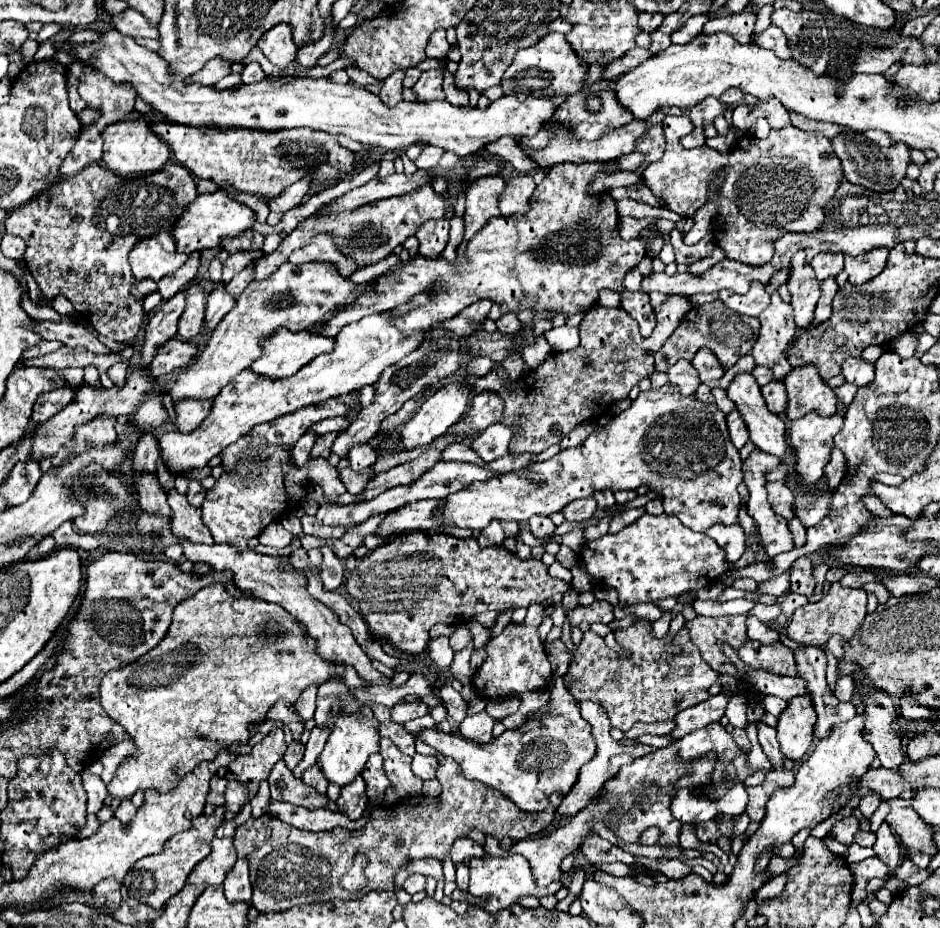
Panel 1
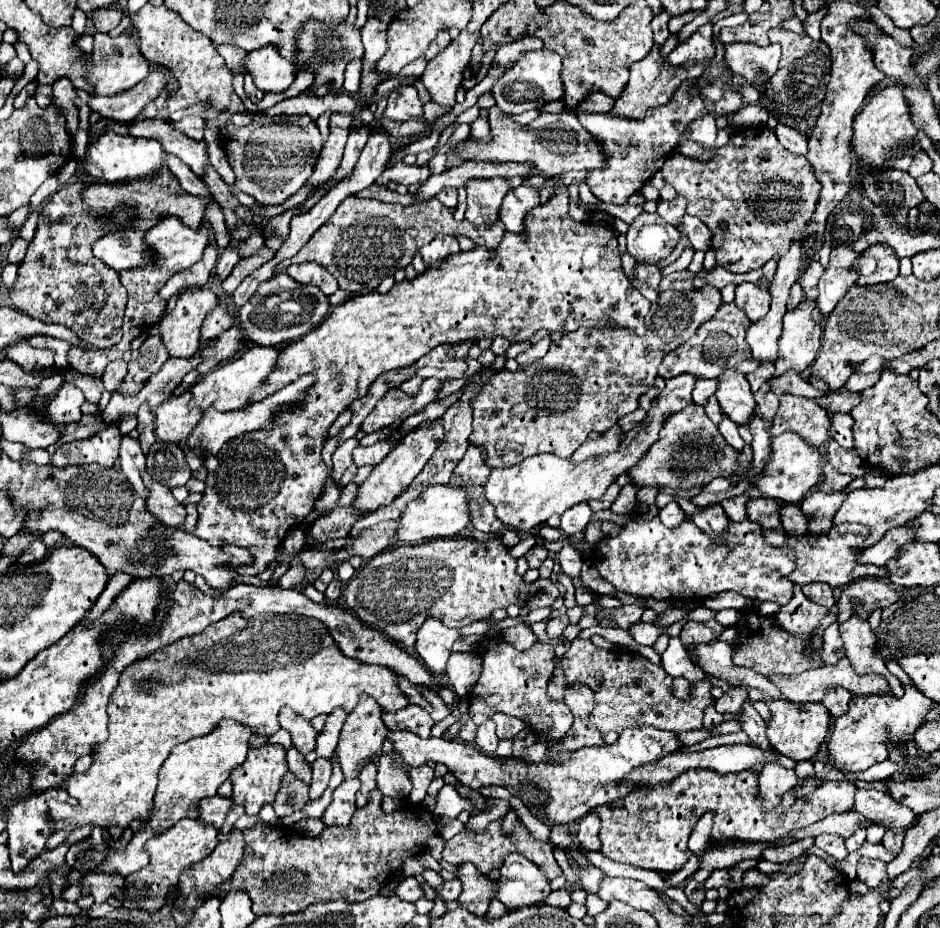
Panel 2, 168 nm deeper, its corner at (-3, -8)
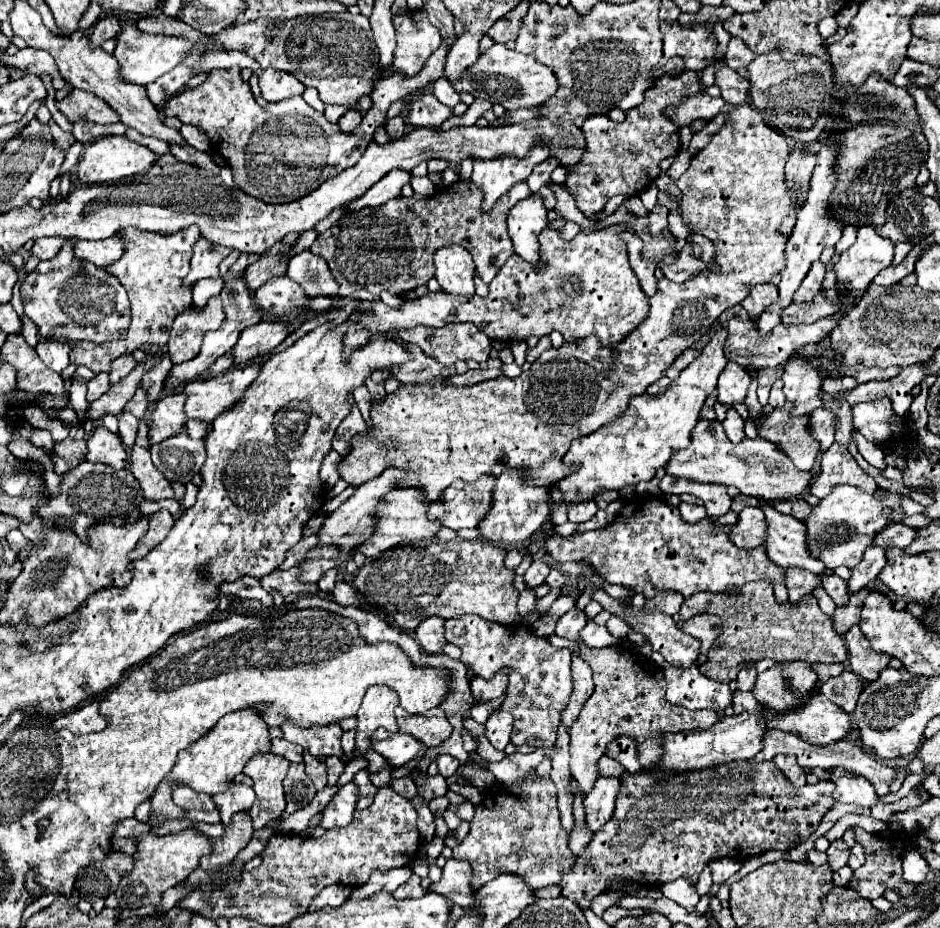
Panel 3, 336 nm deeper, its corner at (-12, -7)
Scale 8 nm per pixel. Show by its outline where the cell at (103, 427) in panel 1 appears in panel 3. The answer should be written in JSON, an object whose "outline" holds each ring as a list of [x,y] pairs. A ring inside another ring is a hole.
{"outline":[[[98,425],[92,429],[90,437],[86,439],[88,453],[84,455],[90,463],[104,463],[114,469],[124,469],[128,461],[128,453],[122,445],[122,439],[118,433],[108,431],[104,425]]]}

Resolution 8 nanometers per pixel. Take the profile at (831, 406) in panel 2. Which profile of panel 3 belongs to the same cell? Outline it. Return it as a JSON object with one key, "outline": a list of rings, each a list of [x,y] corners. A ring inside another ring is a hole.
{"outline":[[[818,407],[816,411],[810,413],[810,431],[820,441],[822,451],[826,451],[834,443],[834,425],[836,425],[836,415],[830,409]]]}

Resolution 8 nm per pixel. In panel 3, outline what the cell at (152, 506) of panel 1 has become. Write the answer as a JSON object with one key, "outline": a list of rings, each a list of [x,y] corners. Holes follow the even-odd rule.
{"outline":[[[120,413],[118,415],[118,427],[120,427],[120,437],[126,449],[132,449],[138,433],[138,419],[132,413]]]}

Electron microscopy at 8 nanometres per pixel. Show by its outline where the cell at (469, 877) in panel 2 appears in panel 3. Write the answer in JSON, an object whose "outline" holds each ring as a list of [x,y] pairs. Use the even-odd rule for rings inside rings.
{"outline":[[[448,859],[446,865],[442,867],[444,875],[438,883],[432,883],[430,889],[450,897],[456,905],[472,907],[476,903],[474,899],[474,887],[470,885],[470,879],[474,877],[472,865],[468,861],[458,861],[458,859]]]}

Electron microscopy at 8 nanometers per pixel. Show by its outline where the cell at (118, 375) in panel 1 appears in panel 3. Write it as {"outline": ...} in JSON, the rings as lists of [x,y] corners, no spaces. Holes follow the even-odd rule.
{"outline":[[[122,355],[116,361],[112,361],[112,371],[110,371],[110,383],[118,383],[124,379],[132,369],[136,367],[136,361],[132,355]]]}

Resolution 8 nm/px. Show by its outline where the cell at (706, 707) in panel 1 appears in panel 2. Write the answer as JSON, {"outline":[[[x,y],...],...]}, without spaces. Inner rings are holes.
{"outline":[[[735,686],[727,690],[719,700],[717,700],[717,712],[733,714],[737,716],[741,712],[741,704],[747,700],[747,688],[745,686]]]}

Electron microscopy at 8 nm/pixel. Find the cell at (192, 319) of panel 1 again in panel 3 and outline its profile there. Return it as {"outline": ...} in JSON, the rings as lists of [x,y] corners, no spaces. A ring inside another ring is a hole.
{"outline":[[[212,297],[204,309],[188,307],[182,311],[170,329],[168,355],[172,363],[184,363],[200,353],[202,337],[210,329],[218,329],[224,321],[220,297]]]}

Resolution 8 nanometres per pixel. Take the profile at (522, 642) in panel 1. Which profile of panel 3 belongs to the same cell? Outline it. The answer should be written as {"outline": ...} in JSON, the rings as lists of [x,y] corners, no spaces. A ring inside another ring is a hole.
{"outline":[[[464,615],[446,621],[446,639],[462,649],[460,661],[470,665],[476,675],[490,681],[496,673],[508,671],[506,699],[498,707],[514,715],[512,743],[530,747],[552,747],[558,737],[560,717],[572,693],[570,649],[558,649],[548,639],[536,637],[524,625],[500,625],[480,617]]]}

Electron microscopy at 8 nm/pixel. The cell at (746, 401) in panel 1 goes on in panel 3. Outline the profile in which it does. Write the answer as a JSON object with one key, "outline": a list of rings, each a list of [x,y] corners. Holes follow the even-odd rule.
{"outline":[[[728,361],[724,371],[720,373],[718,387],[716,387],[718,401],[722,405],[728,405],[728,407],[732,407],[732,403],[742,403],[750,381],[752,381],[752,375],[748,369],[740,367],[734,361]]]}

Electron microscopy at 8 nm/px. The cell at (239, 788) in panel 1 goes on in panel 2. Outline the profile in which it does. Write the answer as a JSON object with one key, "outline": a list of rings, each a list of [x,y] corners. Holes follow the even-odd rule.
{"outline":[[[221,796],[203,798],[203,802],[199,802],[199,816],[195,820],[203,822],[207,826],[211,824],[219,830],[225,822],[229,806],[231,806],[231,798],[221,798]]]}

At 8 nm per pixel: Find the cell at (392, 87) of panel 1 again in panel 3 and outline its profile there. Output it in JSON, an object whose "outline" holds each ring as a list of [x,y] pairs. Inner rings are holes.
{"outline":[[[420,93],[408,101],[406,121],[414,127],[440,127],[450,115],[452,109],[442,105],[432,93]]]}

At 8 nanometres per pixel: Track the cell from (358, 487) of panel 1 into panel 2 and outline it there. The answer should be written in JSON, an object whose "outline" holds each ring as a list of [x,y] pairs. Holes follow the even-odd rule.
{"outline":[[[356,437],[341,442],[335,452],[333,452],[333,480],[335,484],[339,482],[339,478],[343,476],[343,472],[347,470],[350,464],[353,464],[352,451],[359,445],[359,440]]]}

